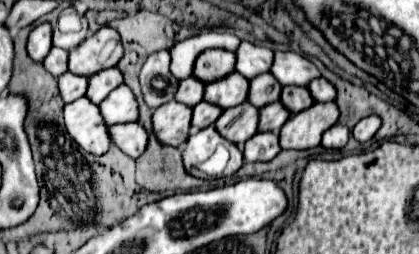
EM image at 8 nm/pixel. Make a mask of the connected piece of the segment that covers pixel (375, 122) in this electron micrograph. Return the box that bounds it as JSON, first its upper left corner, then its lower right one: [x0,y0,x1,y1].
[354,116,382,142]

